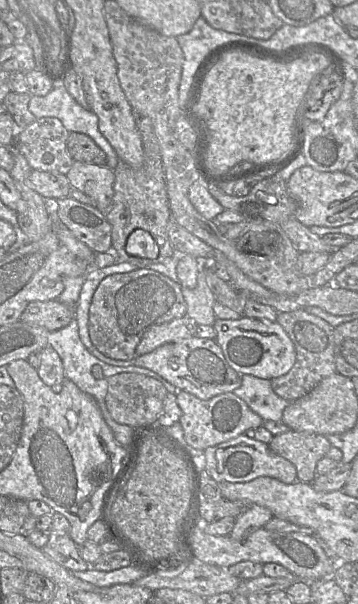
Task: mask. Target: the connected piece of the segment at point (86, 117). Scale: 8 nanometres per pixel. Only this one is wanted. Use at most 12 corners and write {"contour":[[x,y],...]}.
{"contour":[[61,82],[32,95],[37,119],[55,117],[69,132],[88,135],[114,170],[120,159],[98,128],[96,114]]}

